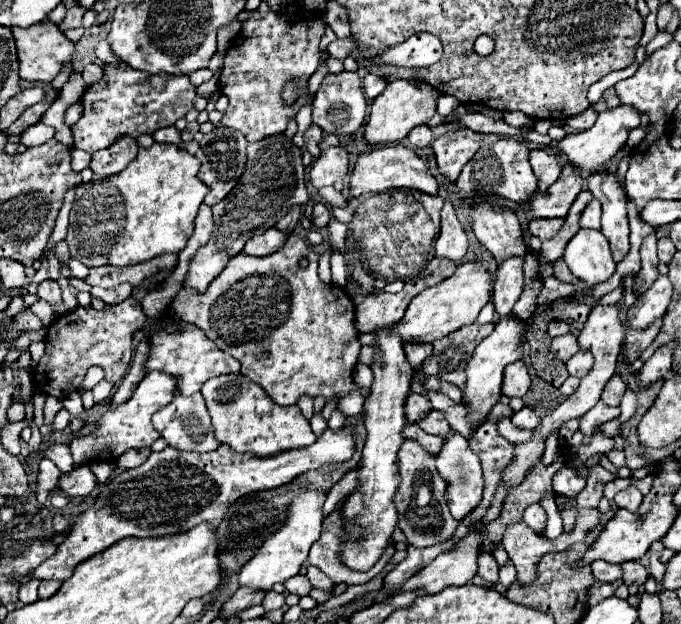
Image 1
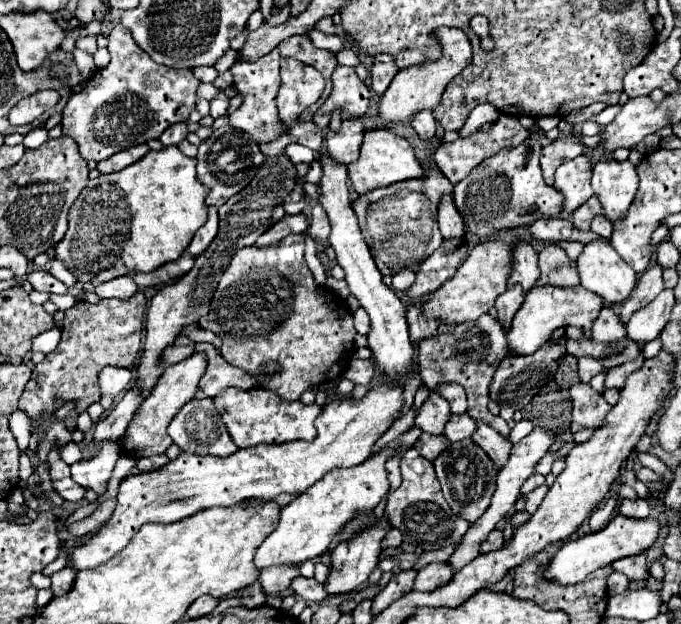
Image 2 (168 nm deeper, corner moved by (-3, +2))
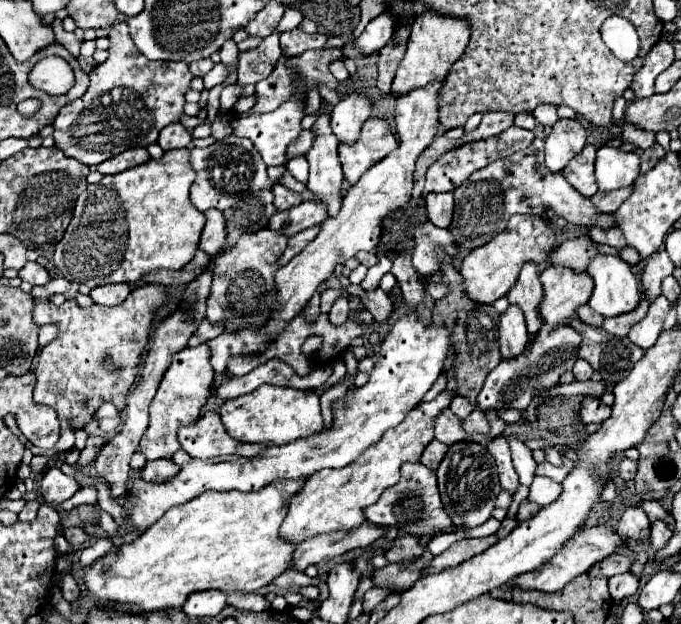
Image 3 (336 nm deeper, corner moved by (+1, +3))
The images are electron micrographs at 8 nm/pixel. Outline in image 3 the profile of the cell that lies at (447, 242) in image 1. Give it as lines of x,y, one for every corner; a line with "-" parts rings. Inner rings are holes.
429,193
427,215
435,227
449,227
453,217
453,193

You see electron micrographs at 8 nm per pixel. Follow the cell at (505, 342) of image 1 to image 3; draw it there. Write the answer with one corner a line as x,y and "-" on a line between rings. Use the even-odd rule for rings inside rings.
547,267
541,275
543,301
537,311
545,325
561,325
577,315
577,307
585,305
593,291
593,279
587,273
575,275
565,267

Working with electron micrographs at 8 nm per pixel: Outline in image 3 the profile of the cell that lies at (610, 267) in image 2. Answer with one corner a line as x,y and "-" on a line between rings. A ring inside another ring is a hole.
595,255
589,261
587,275
595,281
589,305
603,317
615,317
637,307
641,299
639,283
627,265
617,255

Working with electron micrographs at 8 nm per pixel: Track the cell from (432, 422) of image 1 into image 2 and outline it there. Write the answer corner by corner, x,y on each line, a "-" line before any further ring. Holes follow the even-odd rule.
453,414
445,426
445,436
451,442
457,442
457,440
469,438
475,428
477,428
477,422
469,414

